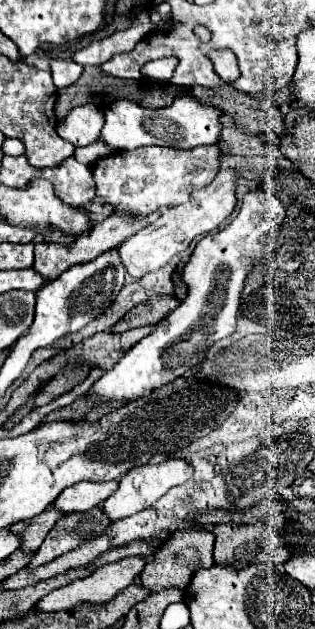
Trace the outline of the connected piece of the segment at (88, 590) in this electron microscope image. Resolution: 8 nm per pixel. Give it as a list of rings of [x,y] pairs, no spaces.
[[[128,556],[128,558],[122,558],[120,562],[114,562],[114,564],[106,564],[98,570],[94,570],[90,576],[82,578],[82,580],[76,580],[64,588],[58,588],[58,590],[52,590],[48,596],[44,596],[36,606],[34,610],[36,612],[72,612],[74,608],[78,608],[80,604],[84,602],[90,602],[90,604],[106,604],[110,602],[120,590],[124,590],[126,586],[130,586],[134,582],[134,578],[142,572],[144,568],[144,558],[142,556]]]

